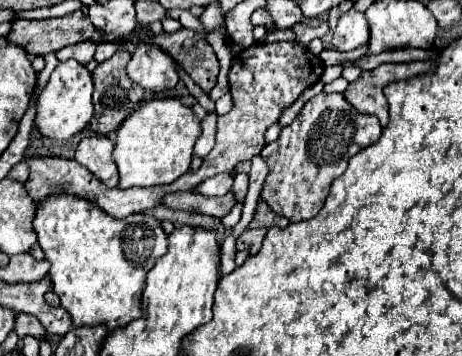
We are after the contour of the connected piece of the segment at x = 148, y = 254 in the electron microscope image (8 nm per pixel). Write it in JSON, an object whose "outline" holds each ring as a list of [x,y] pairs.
{"outline":[[[51,195],[47,203],[37,205],[33,227],[45,259],[51,263],[49,275],[53,281],[53,291],[59,295],[61,307],[71,315],[73,327],[105,325],[107,331],[115,331],[141,317],[141,293],[145,289],[145,277],[153,269],[155,261],[167,253],[167,235],[155,217],[135,213],[125,219],[113,219],[85,199]]]}

